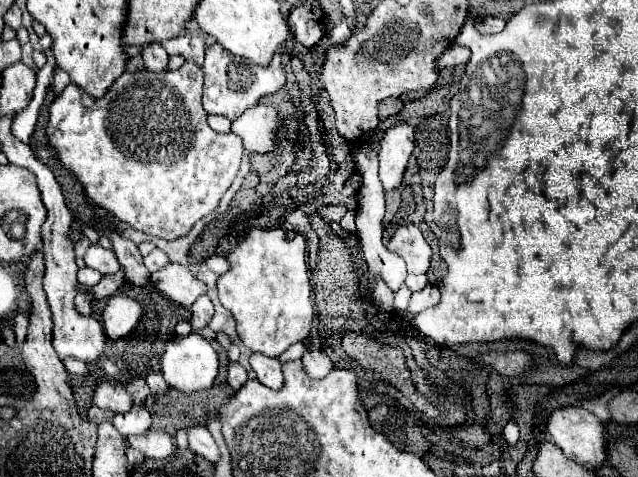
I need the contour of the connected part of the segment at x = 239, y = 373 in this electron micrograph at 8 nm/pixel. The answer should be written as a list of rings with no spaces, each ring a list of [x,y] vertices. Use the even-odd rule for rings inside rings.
[[[230,364],[230,368],[228,368],[228,384],[234,388],[234,390],[238,390],[244,382],[246,382],[246,370],[240,366],[240,364]]]

